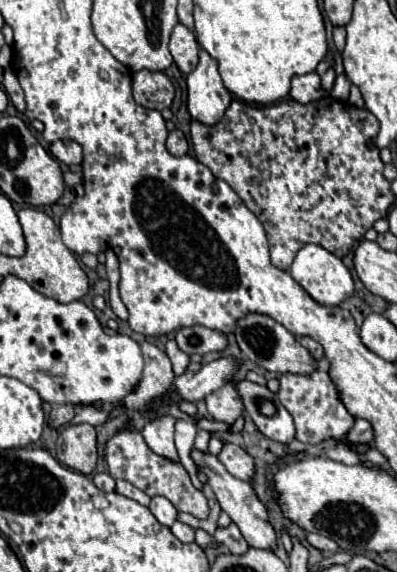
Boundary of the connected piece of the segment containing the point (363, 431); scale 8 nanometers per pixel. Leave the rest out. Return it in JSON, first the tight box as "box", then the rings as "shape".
{"box":[346,419,374,443],"shape":[[[356,419],[352,431],[348,433],[346,439],[352,443],[370,443],[370,441],[374,441],[374,429],[366,419]]]}

